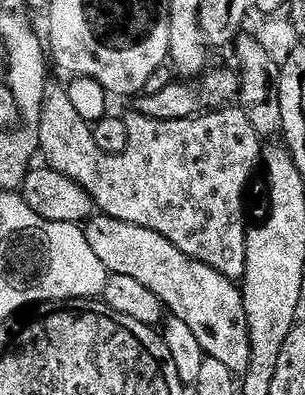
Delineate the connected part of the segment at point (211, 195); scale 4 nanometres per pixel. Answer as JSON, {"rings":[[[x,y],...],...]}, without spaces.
{"rings":[[[49,83],[47,90],[44,92],[44,101],[42,102],[42,114],[40,115],[40,151],[39,155],[44,156],[43,163],[47,167],[53,168],[58,174],[64,174],[66,178],[70,178],[74,182],[78,182],[78,186],[82,186],[90,194],[93,205],[103,215],[121,220],[122,222],[130,222],[134,226],[142,226],[146,230],[154,230],[154,234],[162,234],[162,238],[166,238],[178,250],[182,250],[182,254],[186,254],[190,258],[194,258],[198,262],[202,262],[206,266],[210,266],[214,270],[218,270],[218,274],[222,274],[226,278],[237,282],[244,279],[244,267],[246,266],[246,242],[248,241],[248,228],[244,224],[244,191],[248,188],[248,179],[252,176],[252,171],[258,168],[262,160],[262,139],[258,135],[250,121],[246,118],[246,114],[238,106],[225,106],[214,112],[205,112],[199,116],[194,116],[190,120],[171,120],[164,122],[162,119],[146,118],[142,114],[138,114],[134,110],[129,111],[129,115],[125,115],[123,119],[127,128],[127,144],[126,150],[119,156],[108,156],[98,146],[94,135],[94,128],[89,121],[82,118],[82,114],[78,114],[78,110],[74,110],[73,104],[70,103],[70,94],[67,87],[63,83]]]}

